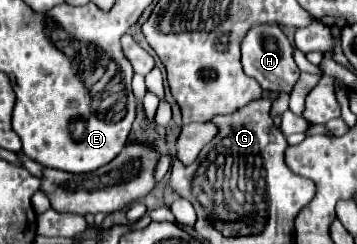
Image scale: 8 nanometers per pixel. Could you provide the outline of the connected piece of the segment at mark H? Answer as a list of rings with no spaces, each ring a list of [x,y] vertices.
[[[255,25],[245,35],[245,39],[241,43],[241,63],[243,63],[243,71],[249,77],[257,79],[259,85],[263,87],[263,91],[291,93],[301,77],[301,71],[299,71],[297,63],[293,61],[293,47],[277,25]]]

